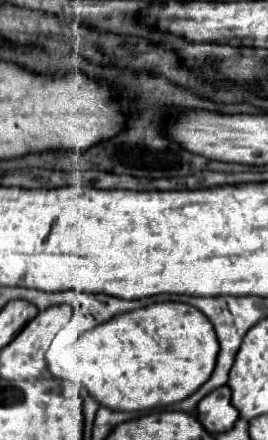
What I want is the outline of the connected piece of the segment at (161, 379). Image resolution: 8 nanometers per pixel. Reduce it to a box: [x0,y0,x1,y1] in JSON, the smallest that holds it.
[77,302,219,412]

